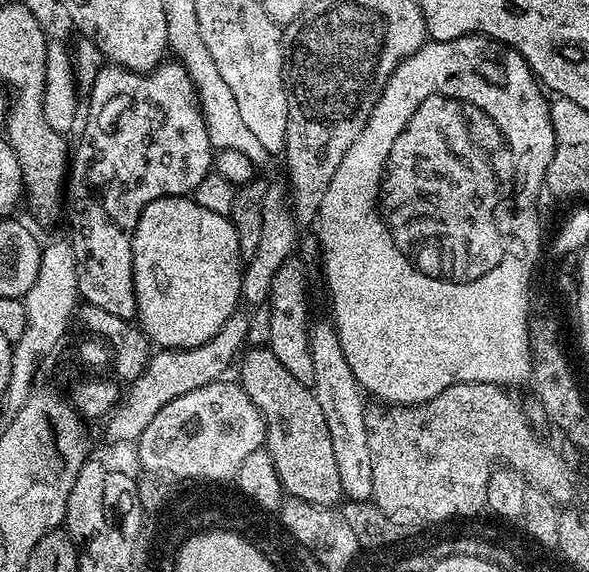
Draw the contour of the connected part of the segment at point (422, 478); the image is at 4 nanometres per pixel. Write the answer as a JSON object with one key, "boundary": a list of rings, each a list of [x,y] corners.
{"boundary":[[[454,384],[420,404],[388,406],[382,402],[372,403],[366,409],[365,426],[369,434],[369,458],[373,458],[371,500],[375,507],[389,514],[389,520],[393,519],[393,514],[405,512],[407,530],[419,530],[442,520],[454,521],[458,513],[472,510],[482,513],[487,503],[491,474],[503,461],[511,460],[511,464],[527,468],[527,472],[531,472],[531,482],[544,488],[550,486],[551,476],[566,474],[568,465],[562,464],[555,457],[554,450],[539,441],[538,434],[527,425],[526,414],[507,392],[510,391],[497,384]]]}

